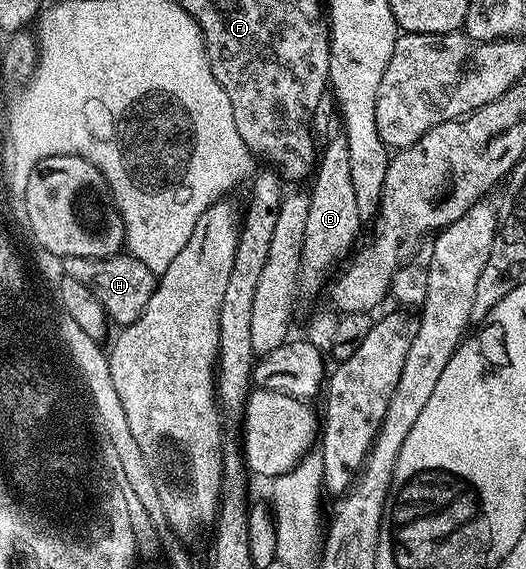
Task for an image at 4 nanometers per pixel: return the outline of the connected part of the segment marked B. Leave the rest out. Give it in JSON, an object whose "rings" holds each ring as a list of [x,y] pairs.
{"rings":[[[345,136],[334,137],[325,139],[326,147],[323,150],[321,147],[320,161],[313,171],[312,181],[308,186],[310,203],[308,220],[305,221],[304,227],[304,252],[300,275],[300,286],[303,291],[320,289],[322,281],[324,286],[327,281],[326,269],[337,258],[345,259],[351,253],[355,245],[354,233],[364,226],[360,208],[356,208],[356,190],[352,188],[352,172],[348,169],[348,140]]]}

